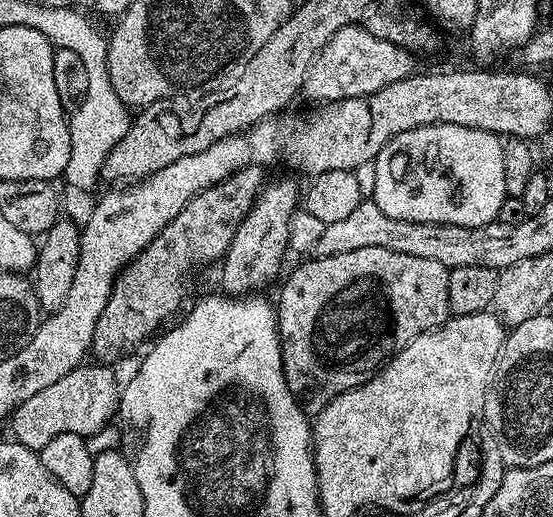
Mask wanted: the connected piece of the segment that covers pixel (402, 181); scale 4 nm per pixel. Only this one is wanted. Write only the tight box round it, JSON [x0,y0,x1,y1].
[371,123,506,227]

